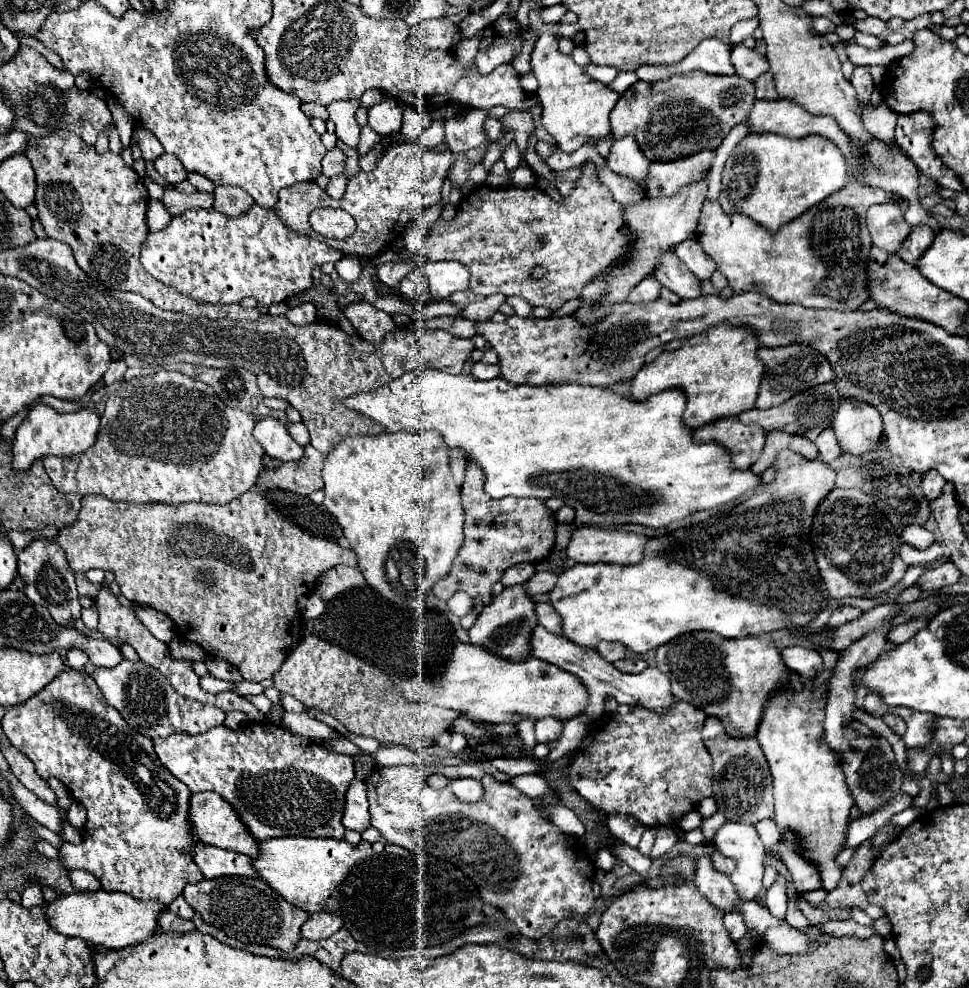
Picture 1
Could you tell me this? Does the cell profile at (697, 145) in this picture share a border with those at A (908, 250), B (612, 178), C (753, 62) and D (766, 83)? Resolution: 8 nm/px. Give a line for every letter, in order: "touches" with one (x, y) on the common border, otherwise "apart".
A: apart
B: apart
C: touches (744, 78)
D: touches (754, 91)

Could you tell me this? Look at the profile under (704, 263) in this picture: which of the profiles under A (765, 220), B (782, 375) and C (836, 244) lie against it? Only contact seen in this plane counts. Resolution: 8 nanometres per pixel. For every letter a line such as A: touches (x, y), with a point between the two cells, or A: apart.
A: apart
B: apart
C: touches (707, 253)

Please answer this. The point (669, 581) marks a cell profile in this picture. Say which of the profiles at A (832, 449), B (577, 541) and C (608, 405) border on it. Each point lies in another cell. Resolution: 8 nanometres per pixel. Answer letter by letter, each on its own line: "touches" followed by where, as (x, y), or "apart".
A: touches (823, 462)
B: touches (616, 563)
C: touches (752, 491)

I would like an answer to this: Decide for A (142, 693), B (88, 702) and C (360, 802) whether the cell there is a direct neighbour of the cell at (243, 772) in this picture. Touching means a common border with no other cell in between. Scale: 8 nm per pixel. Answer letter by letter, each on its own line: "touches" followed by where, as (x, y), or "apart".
A: touches (187, 733)
B: touches (168, 769)
C: touches (344, 805)

